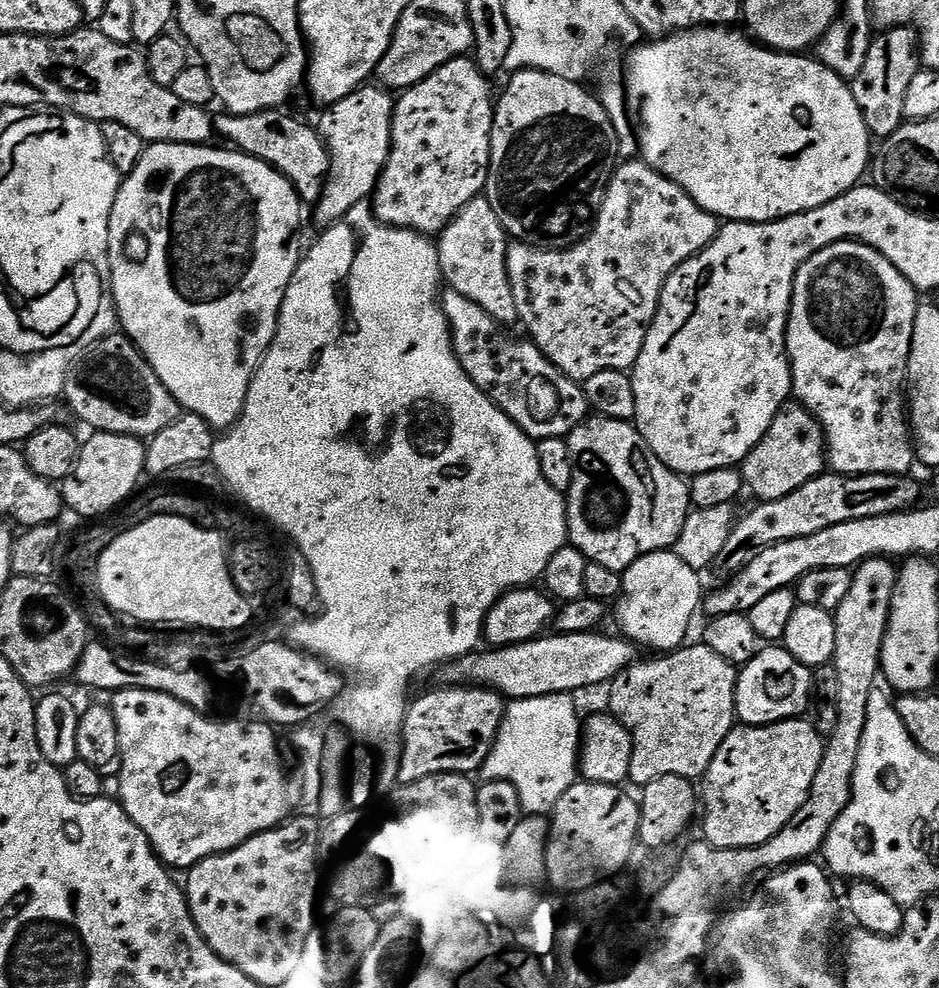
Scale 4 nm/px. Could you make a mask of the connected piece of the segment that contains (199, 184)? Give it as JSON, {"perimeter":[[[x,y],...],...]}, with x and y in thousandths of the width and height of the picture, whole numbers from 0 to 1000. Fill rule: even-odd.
{"perimeter":[[[162,144],[157,147],[141,174],[129,181],[126,200],[117,217],[117,241],[115,242],[115,264],[119,278],[119,306],[124,310],[126,328],[137,344],[158,363],[158,369],[168,379],[168,383],[181,395],[181,399],[192,408],[197,418],[214,421],[227,435],[242,435],[258,419],[262,399],[266,395],[268,381],[281,356],[290,349],[294,337],[294,327],[298,325],[298,311],[305,294],[319,268],[319,211],[322,203],[313,188],[283,164],[264,158],[255,152],[226,150],[215,146],[173,146]]]}

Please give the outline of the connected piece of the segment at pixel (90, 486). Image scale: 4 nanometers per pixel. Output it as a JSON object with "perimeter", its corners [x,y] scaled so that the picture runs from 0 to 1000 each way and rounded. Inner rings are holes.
{"perimeter":[[[104,436],[97,440],[85,449],[81,470],[66,487],[66,506],[71,517],[73,514],[85,522],[106,524],[118,519],[118,514],[127,515],[146,497],[149,485],[154,485],[155,449],[148,441]]]}

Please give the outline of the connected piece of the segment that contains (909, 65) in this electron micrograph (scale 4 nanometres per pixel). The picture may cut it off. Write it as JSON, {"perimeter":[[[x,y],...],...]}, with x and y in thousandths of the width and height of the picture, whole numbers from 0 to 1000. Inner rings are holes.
{"perimeter":[[[960,26],[945,29],[934,35],[927,47],[927,55],[922,55],[922,64],[918,66],[918,75],[905,83],[909,103],[918,111],[918,119],[930,139],[944,140],[958,131],[964,124],[965,93],[969,91],[969,83],[973,75],[980,72],[980,41],[974,28]],[[941,35],[941,36],[937,36]]]}

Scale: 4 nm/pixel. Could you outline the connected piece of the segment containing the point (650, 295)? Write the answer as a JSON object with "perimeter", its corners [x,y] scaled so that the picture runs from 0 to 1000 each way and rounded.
{"perimeter":[[[685,160],[666,161],[653,174],[652,182],[645,192],[645,200],[635,215],[635,221],[630,224],[630,230],[622,242],[617,243],[614,247],[608,247],[606,251],[586,251],[557,245],[542,246],[539,257],[539,273],[543,277],[543,294],[547,294],[547,310],[552,310],[552,325],[555,329],[558,328],[559,334],[562,335],[559,336],[561,343],[571,348],[573,354],[577,354],[577,358],[581,362],[586,362],[586,366],[590,366],[590,370],[594,370],[594,374],[599,374],[607,384],[614,387],[633,383],[633,379],[637,379],[637,374],[658,374],[659,372],[672,374],[679,366],[679,358],[684,358],[684,350],[688,346],[690,332],[694,329],[694,323],[701,314],[703,299],[714,277],[718,273],[722,273],[722,269],[726,269],[726,265],[731,265],[737,259],[742,259],[761,241],[768,230],[768,224],[750,213],[731,191],[715,179],[693,168]]]}

